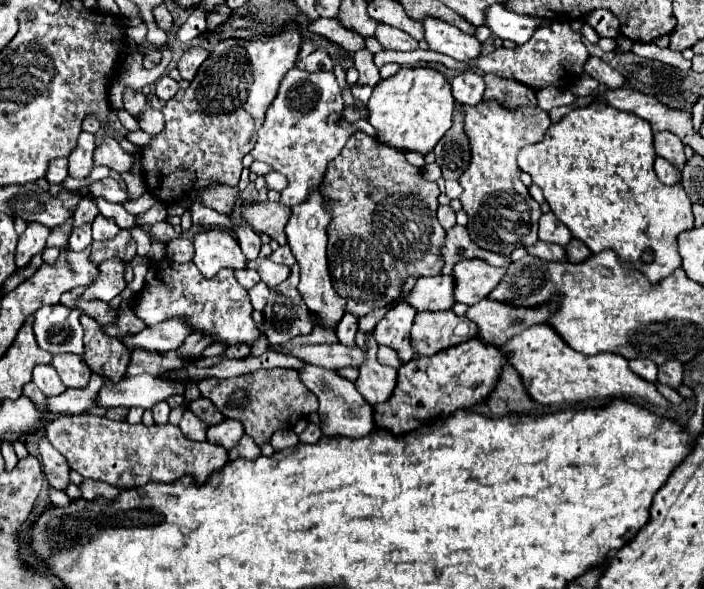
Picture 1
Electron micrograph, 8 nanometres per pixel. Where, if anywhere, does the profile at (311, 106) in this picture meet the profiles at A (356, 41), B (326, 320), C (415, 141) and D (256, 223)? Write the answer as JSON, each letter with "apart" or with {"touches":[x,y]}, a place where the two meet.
{"A":"apart","B":{"touches":[306,198]},"C":{"touches":[372,127]},"D":{"touches":[284,204]}}

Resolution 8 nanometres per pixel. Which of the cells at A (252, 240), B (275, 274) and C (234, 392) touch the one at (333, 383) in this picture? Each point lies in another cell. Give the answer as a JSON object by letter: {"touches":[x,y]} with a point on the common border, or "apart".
{"A":"apart","B":"apart","C":{"touches":[307,389]}}

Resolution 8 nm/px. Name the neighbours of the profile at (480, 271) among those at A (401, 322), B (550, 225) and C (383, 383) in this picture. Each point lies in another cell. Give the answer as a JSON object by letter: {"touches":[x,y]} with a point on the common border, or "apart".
{"A":"apart","B":"apart","C":"apart"}

